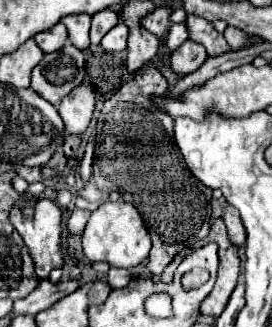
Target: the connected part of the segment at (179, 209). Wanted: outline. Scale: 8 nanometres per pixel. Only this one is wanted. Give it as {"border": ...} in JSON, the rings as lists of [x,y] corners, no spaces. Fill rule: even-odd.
{"border":[[[147,65],[127,81],[99,113],[93,155],[93,181],[97,187],[103,191],[119,191],[127,203],[139,209],[145,225],[149,223],[147,229],[153,247],[147,269],[155,275],[161,275],[187,243],[205,237],[211,215],[211,189],[185,167],[173,137],[173,117],[155,109],[155,101],[151,101],[151,97],[165,95],[167,87],[165,77],[153,65]]]}

